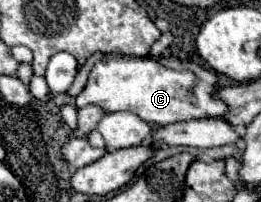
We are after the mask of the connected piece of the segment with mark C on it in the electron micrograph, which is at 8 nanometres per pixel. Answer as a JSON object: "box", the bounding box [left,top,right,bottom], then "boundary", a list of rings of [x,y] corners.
{"box":[75,55,225,125],"boundary":[[[103,55],[89,73],[87,85],[75,99],[77,107],[99,105],[105,111],[133,111],[147,123],[169,125],[177,121],[223,117],[225,101],[217,101],[217,75],[211,71],[211,85],[197,83],[197,75],[189,69],[175,71],[153,57],[129,57],[129,55]]]}

